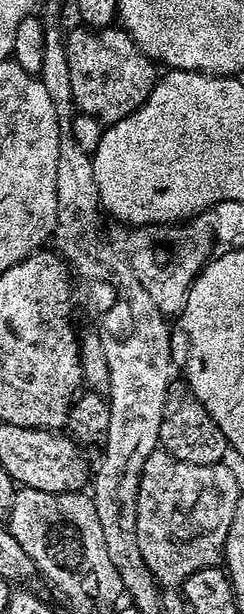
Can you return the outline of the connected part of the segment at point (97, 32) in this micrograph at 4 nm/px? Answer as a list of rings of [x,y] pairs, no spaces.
[[[119,26],[68,31],[66,44],[75,110],[89,115],[101,125],[111,125],[130,117],[156,88],[158,67]]]

